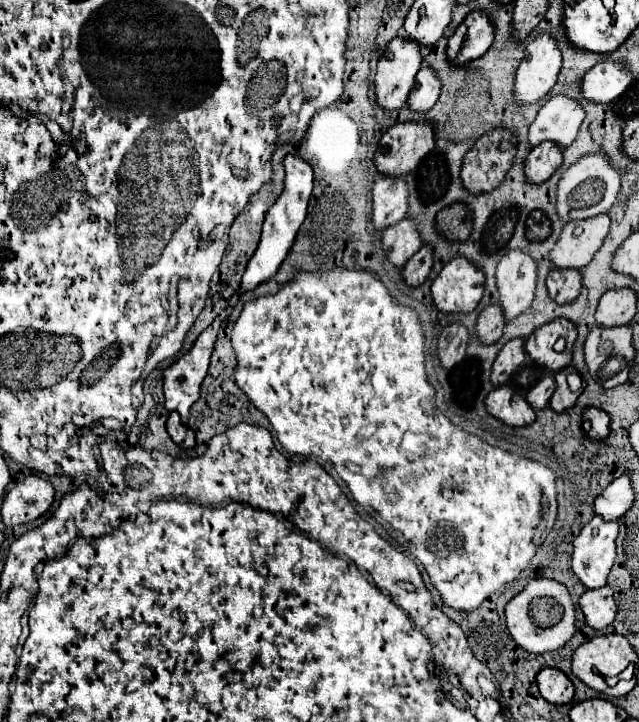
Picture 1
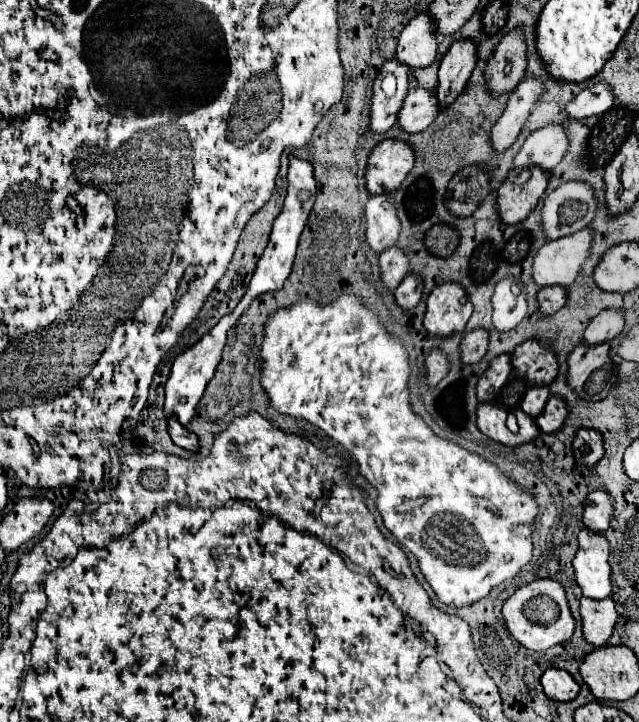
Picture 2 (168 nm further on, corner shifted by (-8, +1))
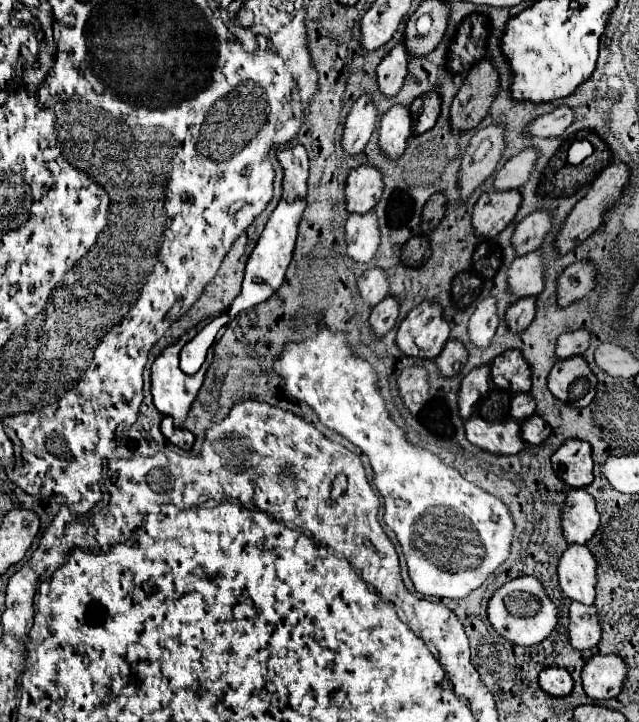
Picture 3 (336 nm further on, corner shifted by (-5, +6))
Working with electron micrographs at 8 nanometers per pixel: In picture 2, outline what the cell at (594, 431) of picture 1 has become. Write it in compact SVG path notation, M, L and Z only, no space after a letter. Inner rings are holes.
M580 428L576 432L576 438L572 440L574 448L574 458L578 464L584 464L592 468L602 456L604 456L604 446L602 446L602 436L596 430L586 430Z

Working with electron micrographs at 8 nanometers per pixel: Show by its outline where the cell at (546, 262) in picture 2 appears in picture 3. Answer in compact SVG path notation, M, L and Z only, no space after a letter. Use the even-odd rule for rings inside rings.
M541 249L521 255L511 263L509 269L509 289L515 297L539 295L545 289L545 267Z

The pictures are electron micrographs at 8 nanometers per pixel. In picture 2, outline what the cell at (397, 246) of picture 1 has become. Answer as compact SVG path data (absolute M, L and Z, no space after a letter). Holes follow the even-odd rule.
M392 246L380 254L380 280L384 288L398 288L408 272L408 256Z

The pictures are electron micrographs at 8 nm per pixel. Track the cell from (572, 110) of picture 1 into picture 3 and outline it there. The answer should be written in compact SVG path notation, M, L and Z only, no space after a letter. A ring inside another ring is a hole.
M527 147L519 155L511 157L497 173L495 173L495 183L493 187L497 191L505 189L519 189L525 185L529 179L531 171L535 169L535 163L539 159L539 149L537 147Z

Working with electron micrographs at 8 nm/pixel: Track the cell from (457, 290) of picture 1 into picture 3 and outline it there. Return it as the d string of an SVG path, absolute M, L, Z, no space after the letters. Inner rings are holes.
M423 301L419 307L415 307L401 323L397 333L397 345L405 355L411 357L437 357L449 339L449 321L443 319L443 309L437 301Z

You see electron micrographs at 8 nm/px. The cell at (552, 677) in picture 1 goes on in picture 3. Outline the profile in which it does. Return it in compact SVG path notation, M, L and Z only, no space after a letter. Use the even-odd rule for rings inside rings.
M549 667L539 673L539 685L545 693L555 697L565 697L573 691L573 679L565 669Z

